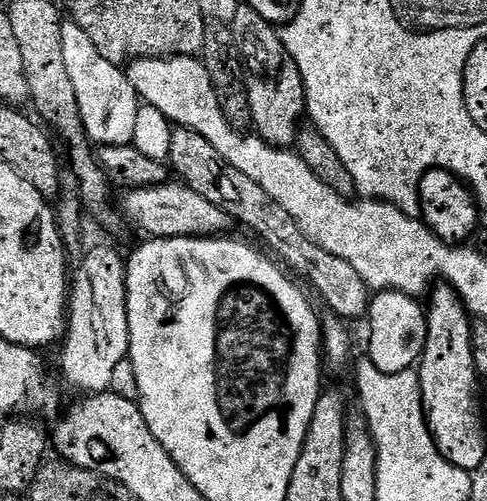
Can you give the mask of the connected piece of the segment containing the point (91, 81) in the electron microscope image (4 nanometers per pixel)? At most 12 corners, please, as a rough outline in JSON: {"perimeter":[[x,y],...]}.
{"perimeter":[[79,25],[59,42],[88,142],[132,144],[141,98]]}

